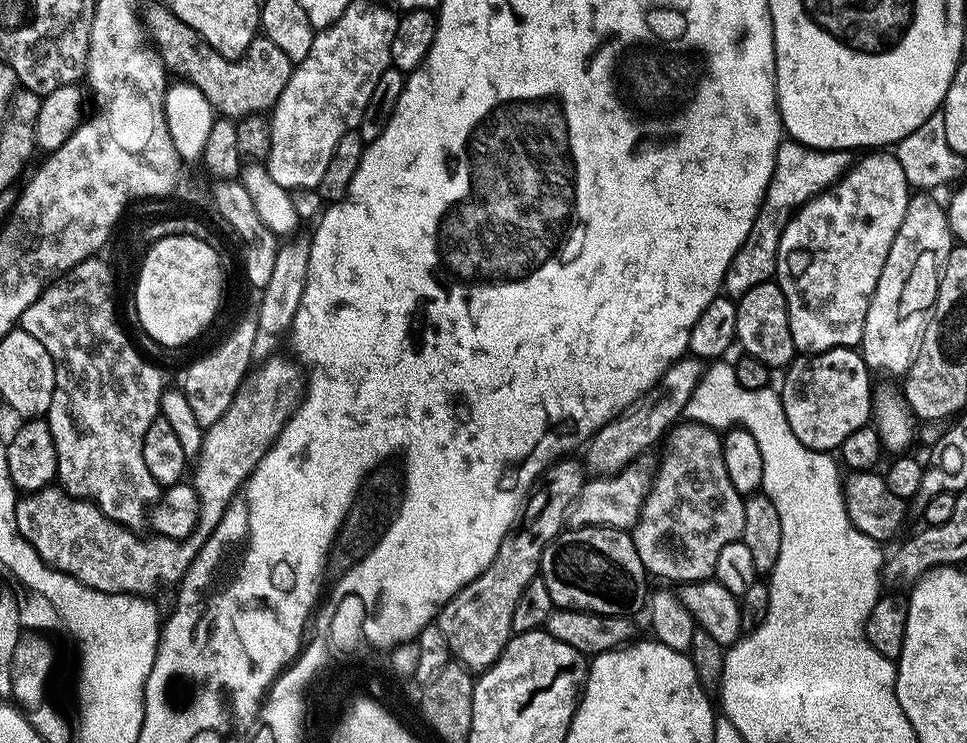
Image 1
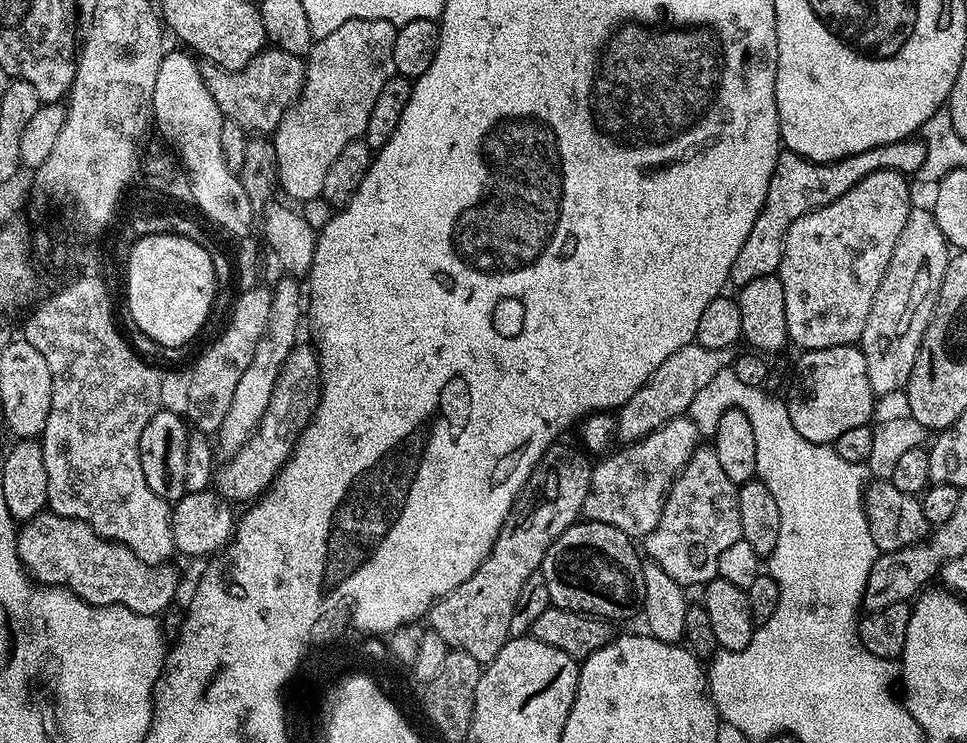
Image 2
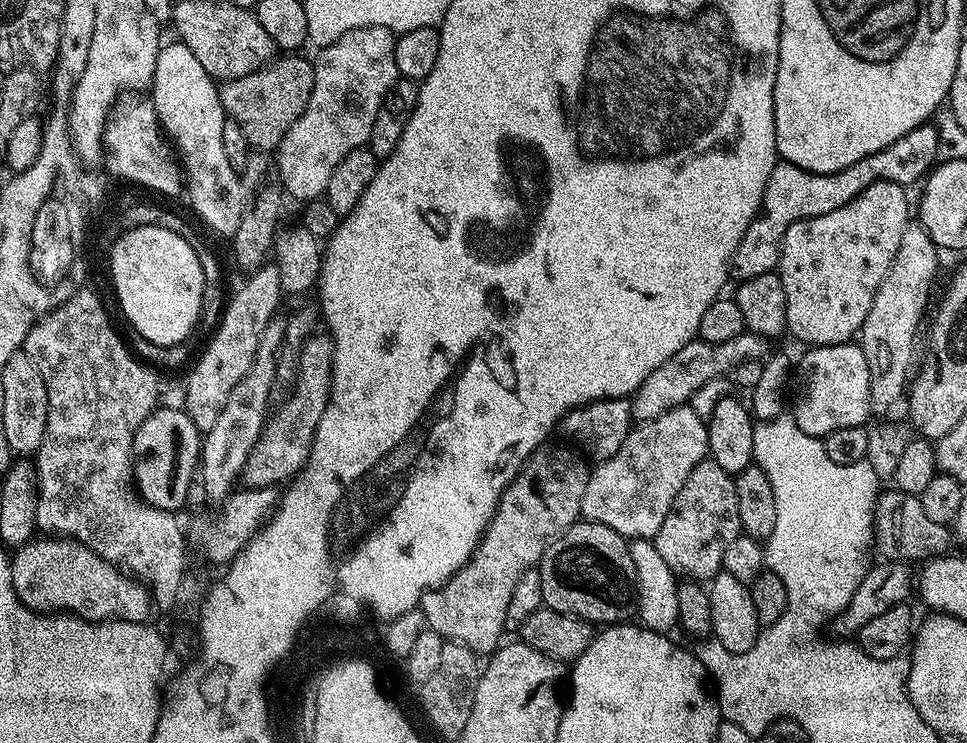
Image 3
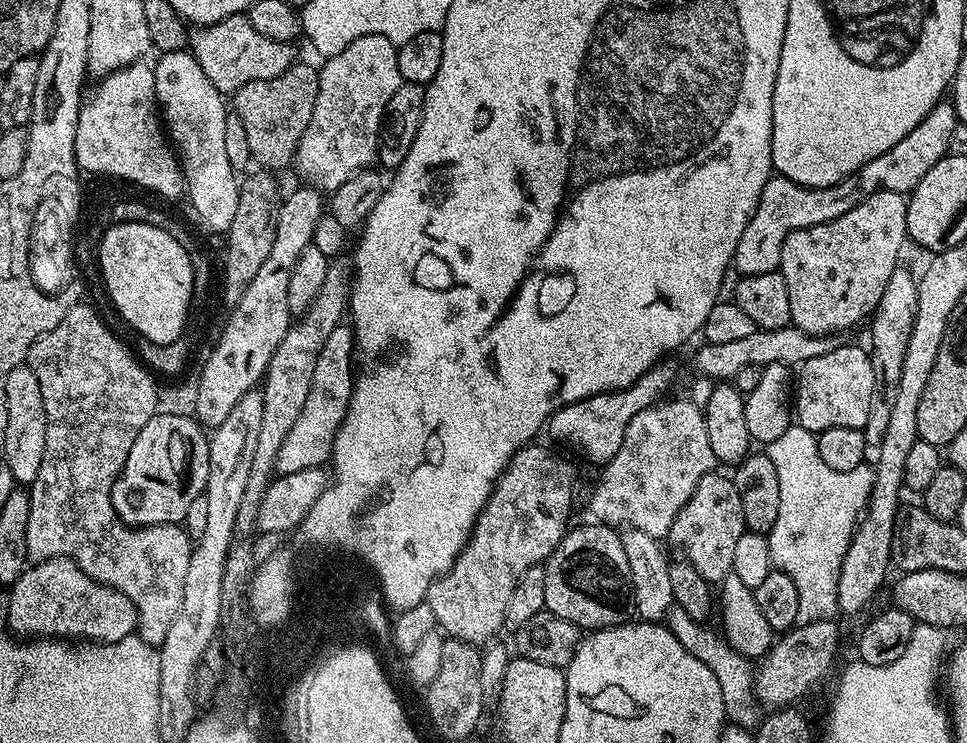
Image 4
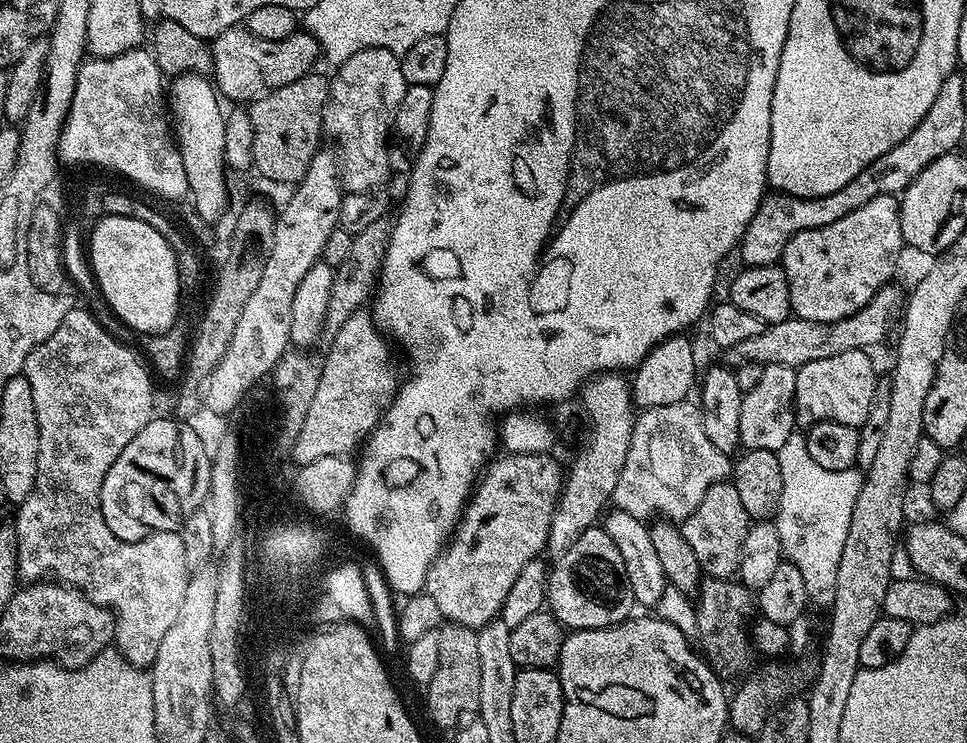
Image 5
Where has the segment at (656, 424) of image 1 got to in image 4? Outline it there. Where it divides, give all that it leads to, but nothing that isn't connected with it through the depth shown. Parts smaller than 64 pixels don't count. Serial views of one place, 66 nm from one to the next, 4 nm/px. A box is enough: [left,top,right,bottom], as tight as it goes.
[699,326,841,382]

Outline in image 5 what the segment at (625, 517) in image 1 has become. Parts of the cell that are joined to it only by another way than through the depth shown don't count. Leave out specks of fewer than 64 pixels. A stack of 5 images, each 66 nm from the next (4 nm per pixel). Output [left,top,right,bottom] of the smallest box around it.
[611,400,732,522]

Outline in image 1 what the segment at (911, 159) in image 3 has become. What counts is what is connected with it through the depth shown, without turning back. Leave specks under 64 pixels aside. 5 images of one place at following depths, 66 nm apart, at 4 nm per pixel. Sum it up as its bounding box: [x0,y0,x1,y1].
[723,138,854,298]

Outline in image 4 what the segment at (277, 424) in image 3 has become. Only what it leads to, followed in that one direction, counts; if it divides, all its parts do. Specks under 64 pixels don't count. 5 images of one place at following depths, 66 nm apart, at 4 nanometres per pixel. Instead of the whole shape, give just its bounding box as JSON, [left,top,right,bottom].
[276,322,354,474]

